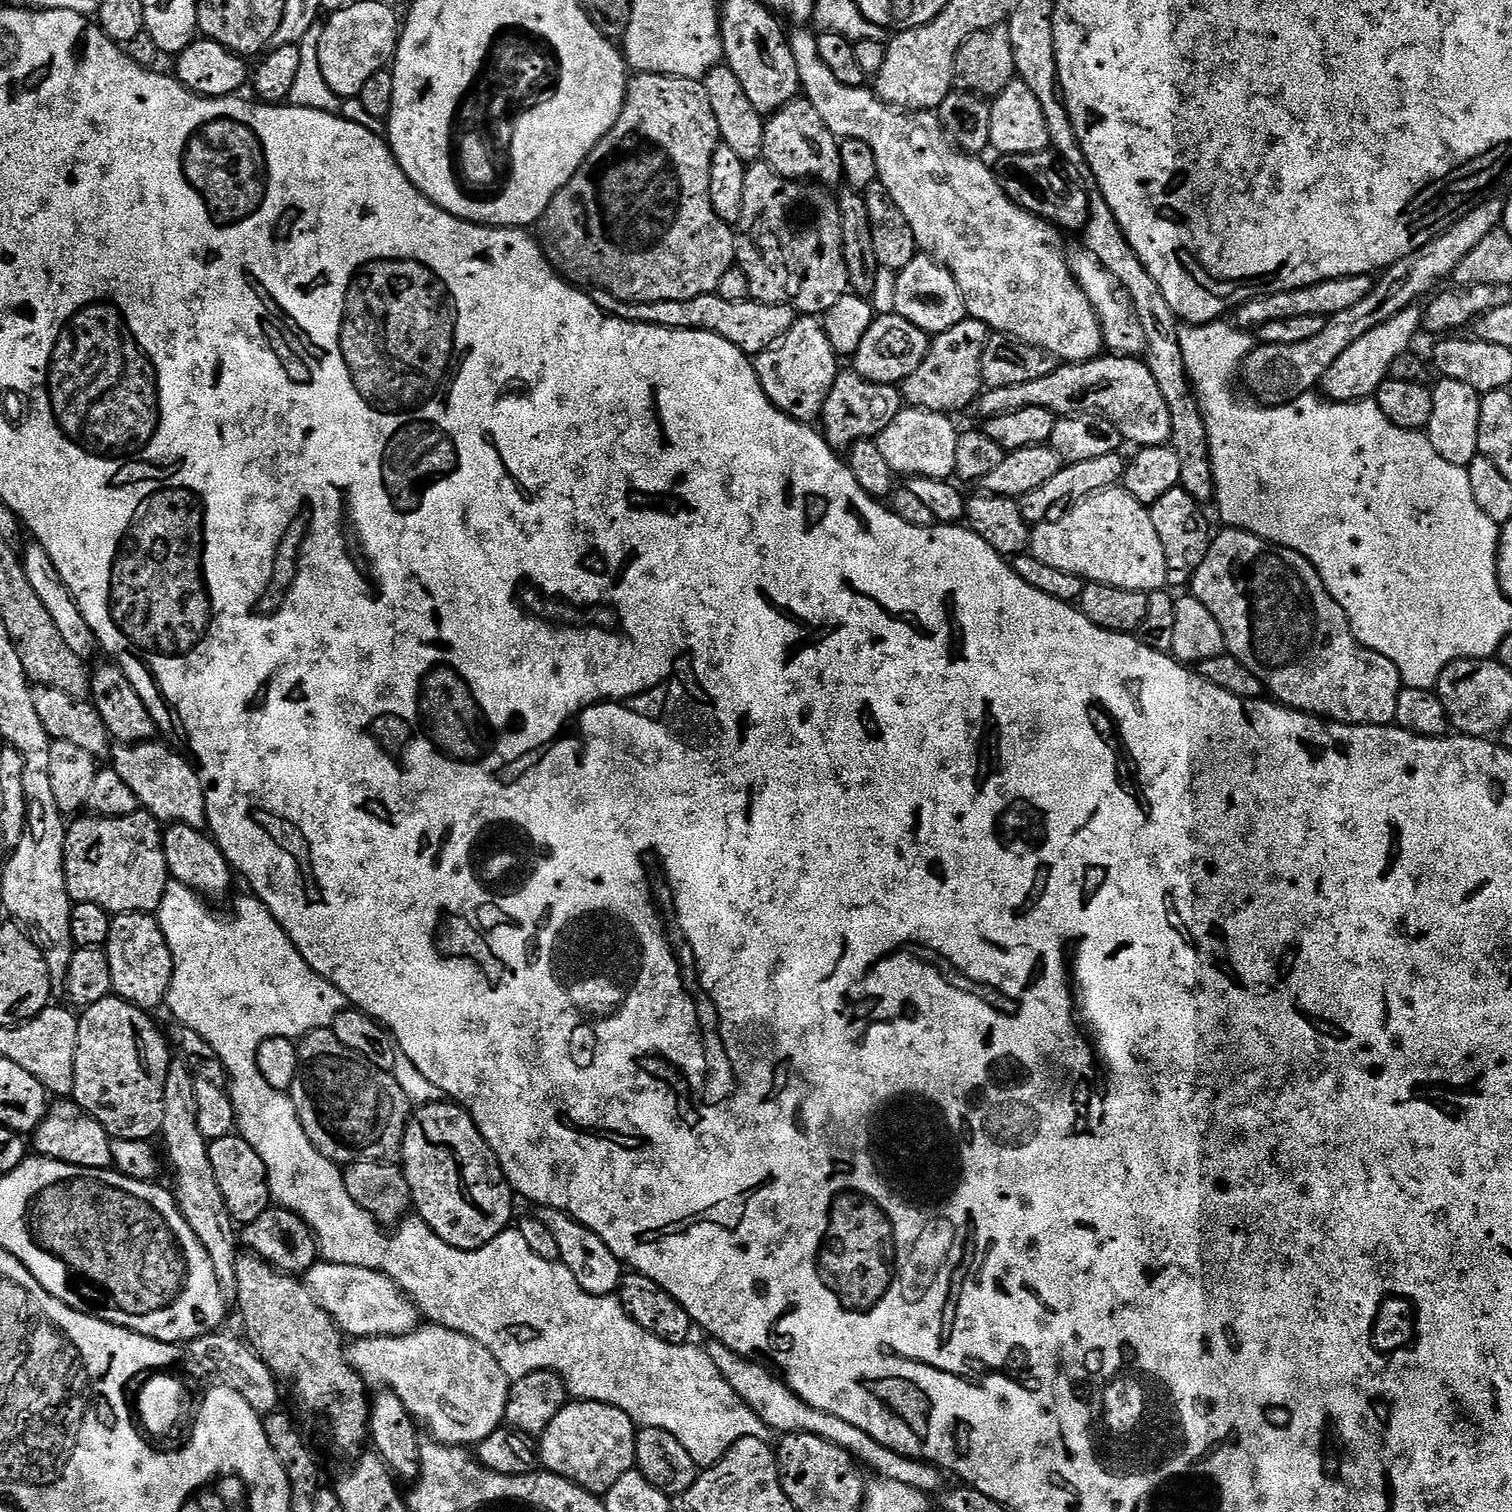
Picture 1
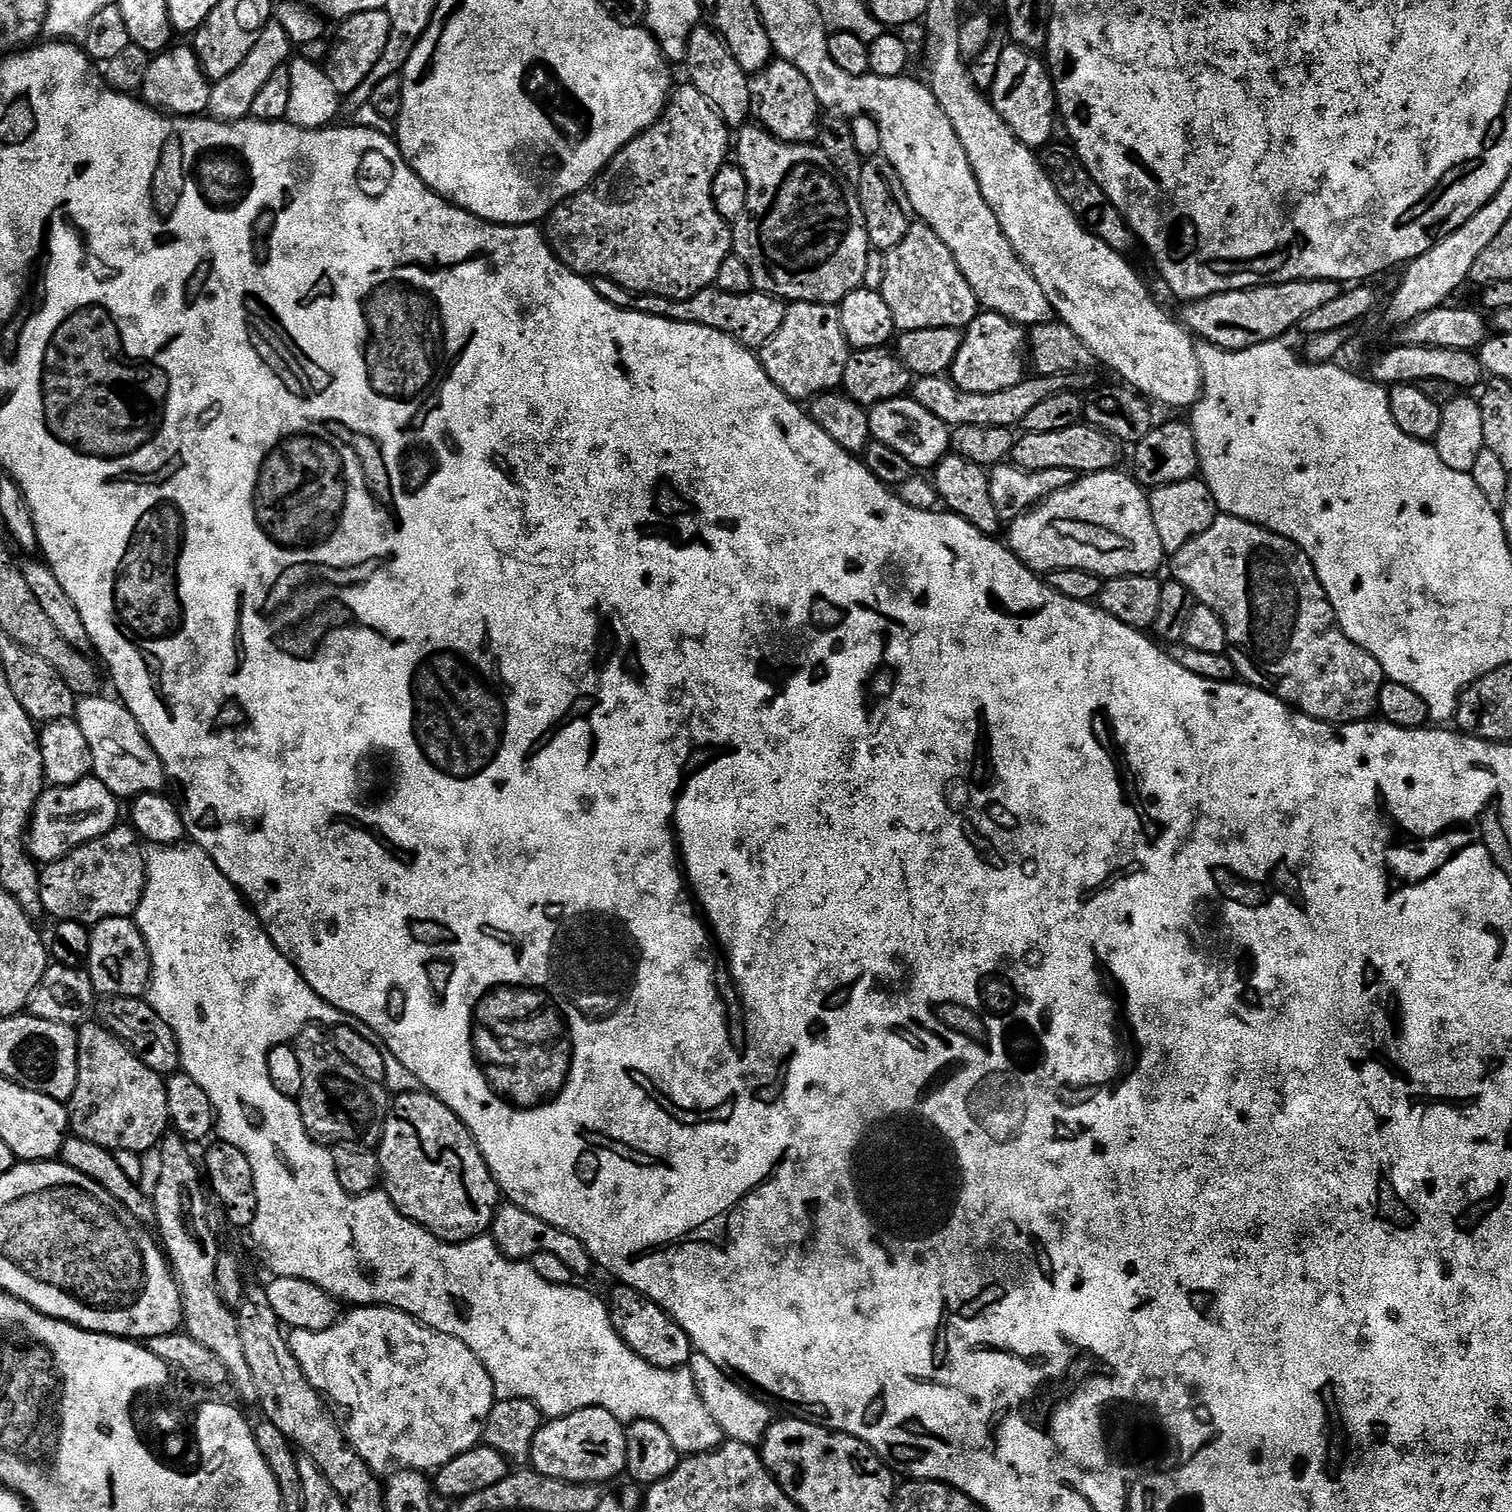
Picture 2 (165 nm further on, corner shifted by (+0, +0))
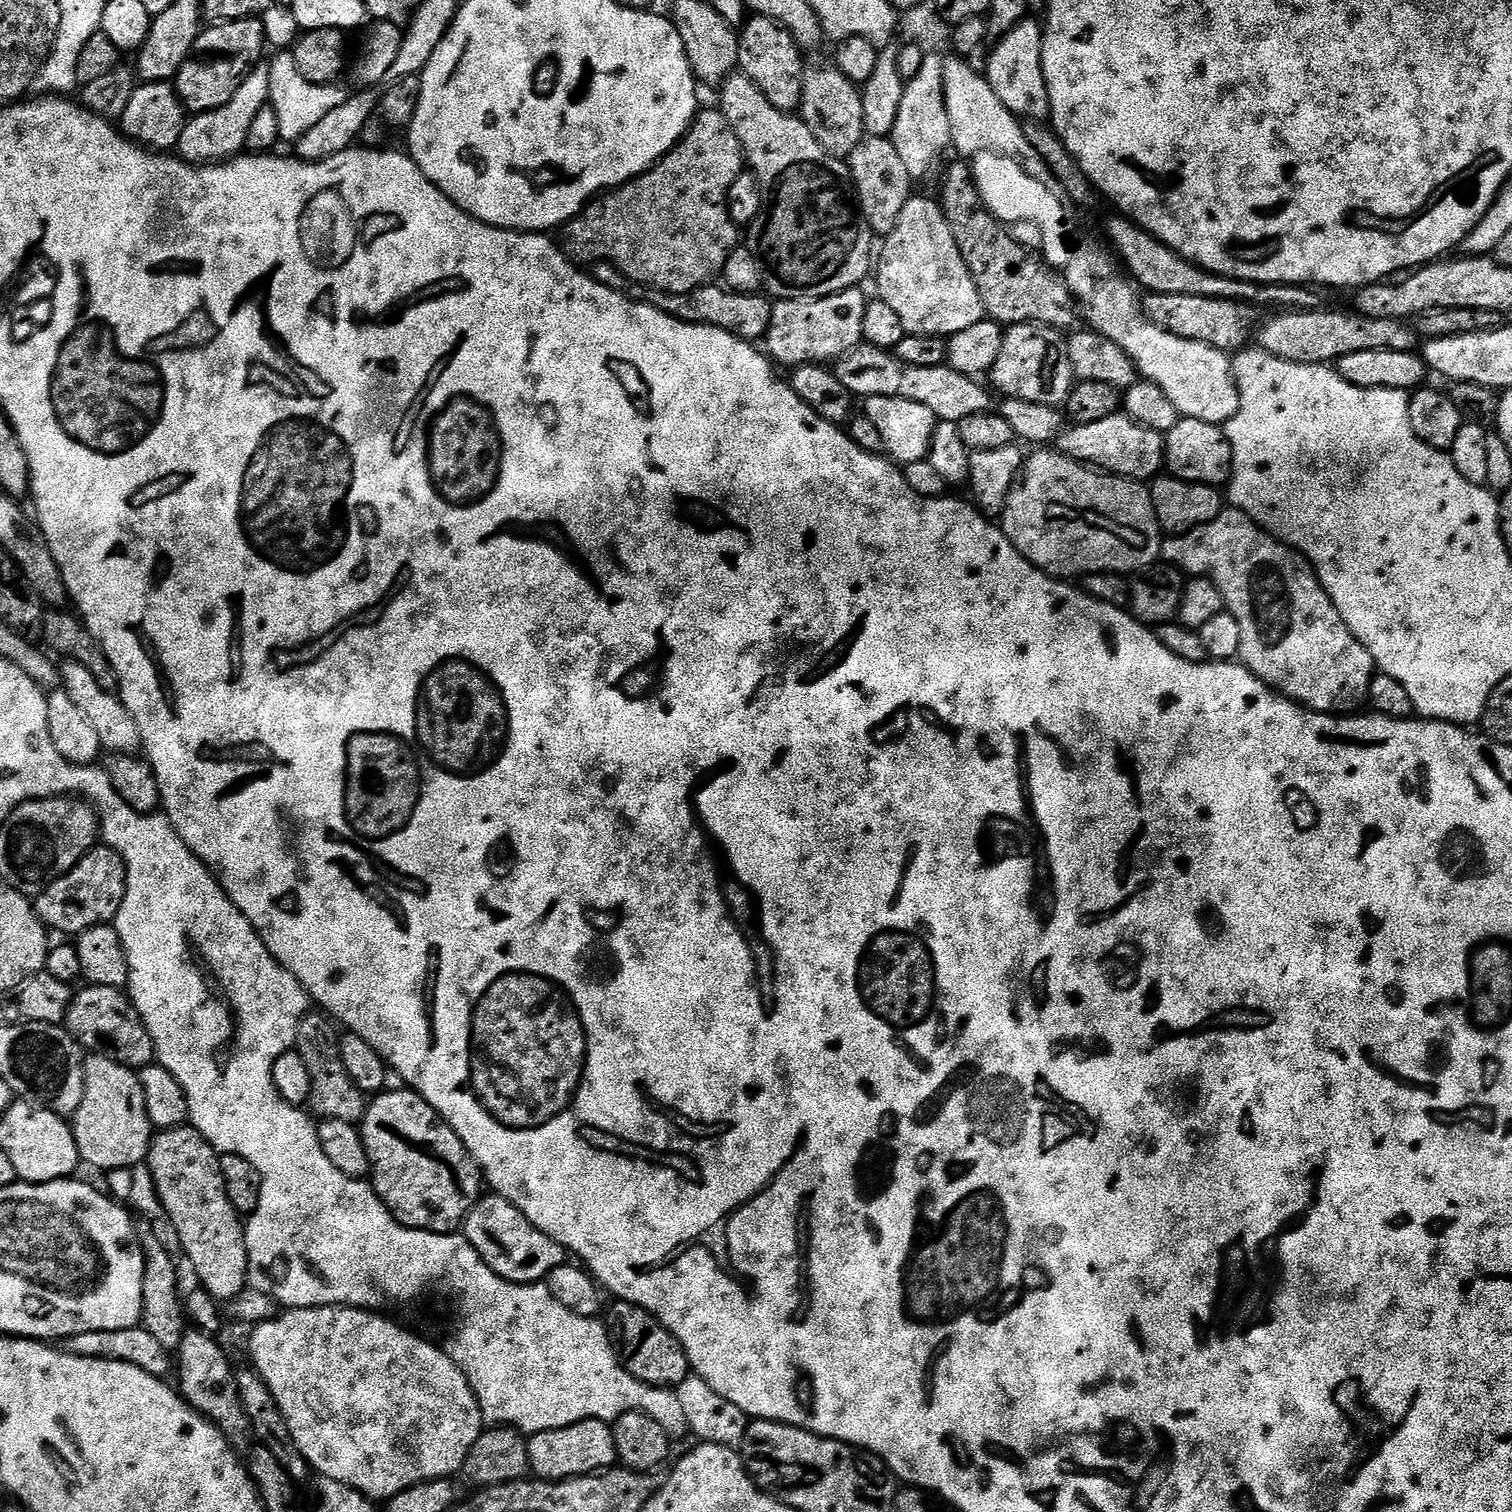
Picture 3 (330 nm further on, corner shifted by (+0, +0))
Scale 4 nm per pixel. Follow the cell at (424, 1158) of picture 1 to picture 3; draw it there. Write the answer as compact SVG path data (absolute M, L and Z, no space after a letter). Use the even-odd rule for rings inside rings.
M383 1091L373 1095L365 1107L359 1130L368 1155L372 1189L376 1191L380 1201L392 1211L397 1222L408 1228L437 1232L443 1236L455 1233L463 1225L468 1211L482 1195L480 1165L466 1150L462 1138L458 1138L455 1130L417 1092Z

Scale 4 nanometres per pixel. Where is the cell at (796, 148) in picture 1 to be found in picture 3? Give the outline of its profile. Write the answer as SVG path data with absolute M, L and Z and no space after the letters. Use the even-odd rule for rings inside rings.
M749 15L738 32L738 68L762 90L762 94L783 112L795 113L802 98L802 82L806 71L805 53L794 42L790 33L768 16Z

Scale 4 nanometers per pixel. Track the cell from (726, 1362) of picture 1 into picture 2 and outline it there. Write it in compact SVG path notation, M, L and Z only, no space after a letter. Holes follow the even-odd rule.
M693 1351L690 1371L694 1378L694 1386L706 1406L706 1410L710 1410L710 1418L714 1418L714 1422L718 1422L725 1437L728 1440L737 1440L753 1446L763 1444L764 1436L774 1419L774 1413L763 1404L765 1401L759 1395L749 1391L743 1383L733 1379L725 1369L714 1366L714 1362L710 1362L710 1358L706 1358L706 1354Z

